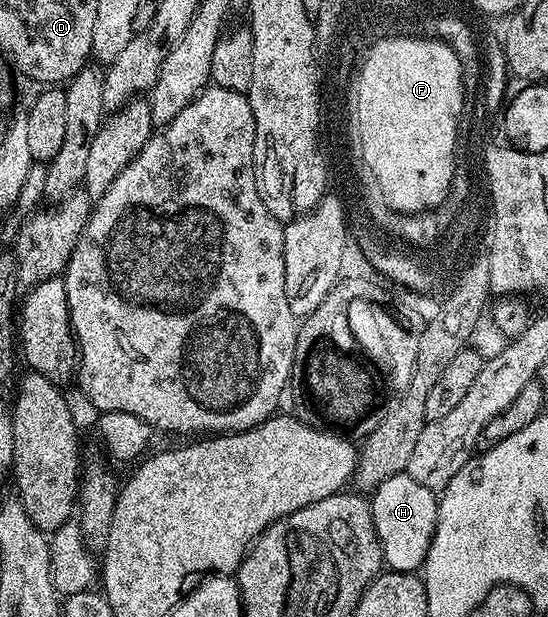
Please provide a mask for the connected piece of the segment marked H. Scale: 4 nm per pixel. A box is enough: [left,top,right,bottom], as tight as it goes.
[370,472,437,573]

